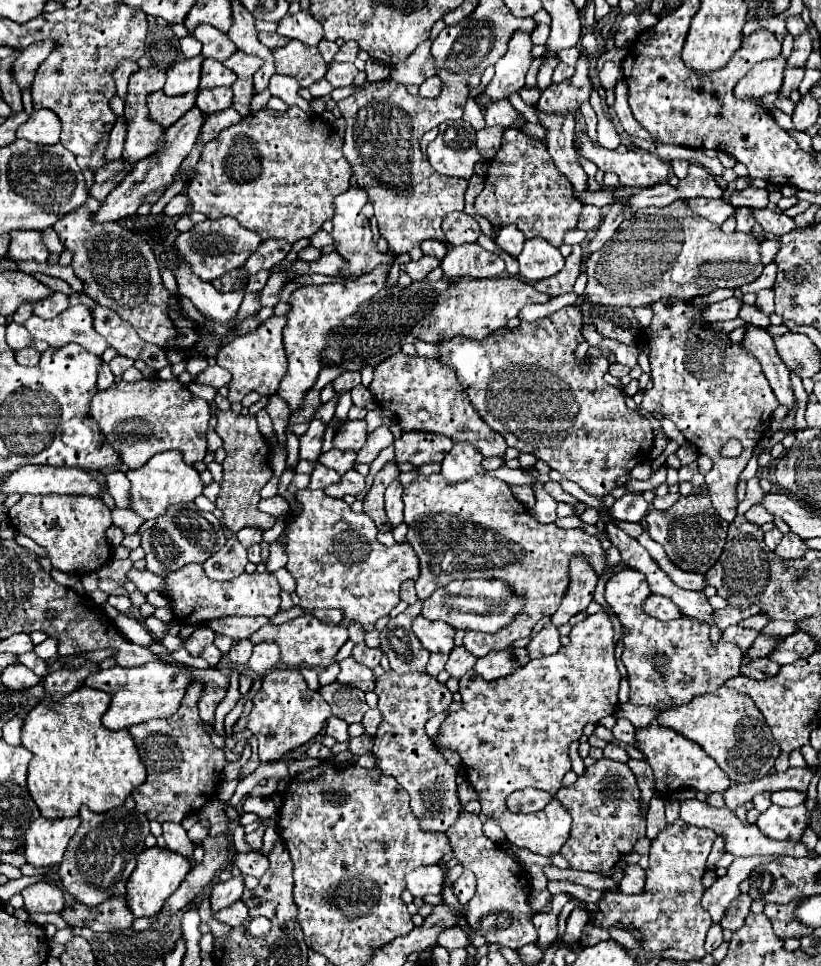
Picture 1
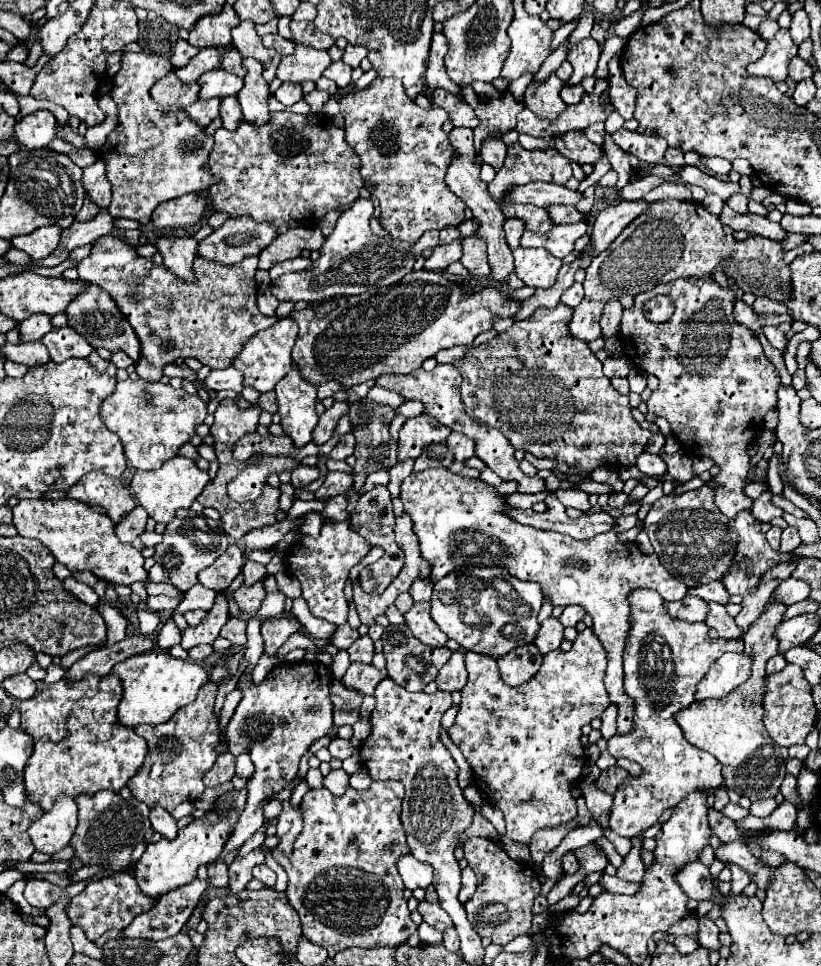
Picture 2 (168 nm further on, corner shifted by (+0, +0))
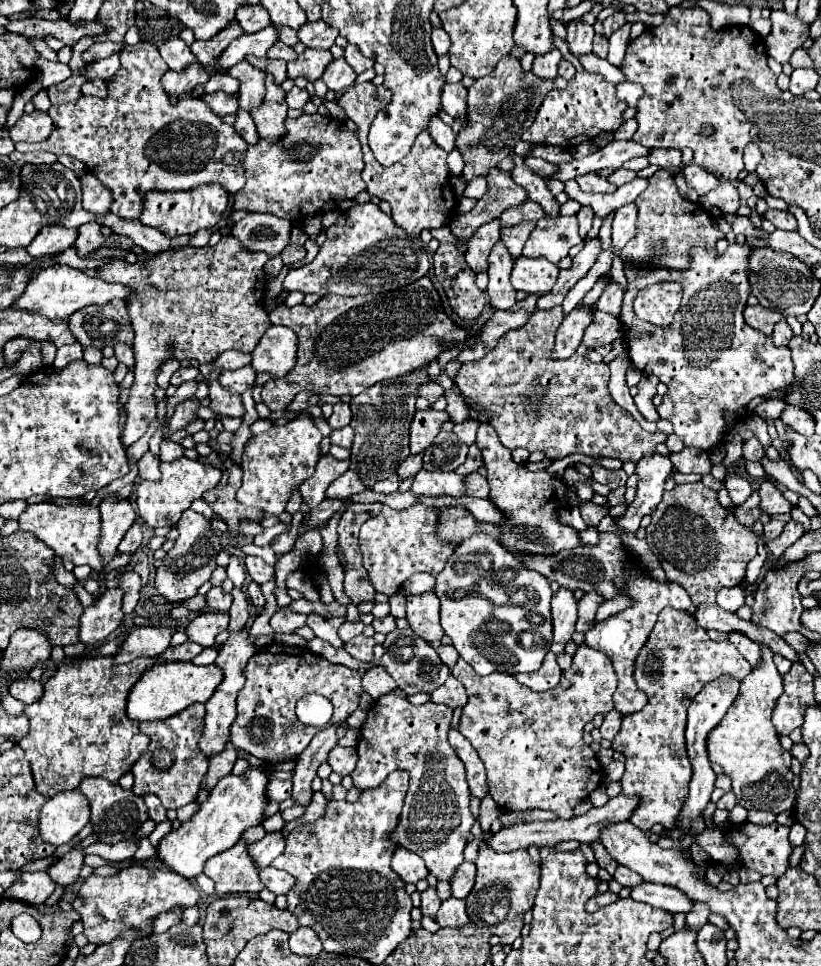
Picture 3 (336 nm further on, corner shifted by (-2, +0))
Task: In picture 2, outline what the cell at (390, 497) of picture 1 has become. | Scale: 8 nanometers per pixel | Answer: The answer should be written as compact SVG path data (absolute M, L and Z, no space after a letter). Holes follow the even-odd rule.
M398 462L394 468L388 470L388 474L390 474L388 490L390 490L392 498L396 498L400 494L400 486L402 486L404 478L412 474L412 466L414 466L414 462Z

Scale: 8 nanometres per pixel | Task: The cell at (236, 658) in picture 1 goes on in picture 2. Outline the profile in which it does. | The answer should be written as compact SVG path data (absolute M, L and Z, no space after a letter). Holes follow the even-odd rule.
M230 616L224 628L220 630L220 636L228 638L234 648L244 648L246 646L246 620Z

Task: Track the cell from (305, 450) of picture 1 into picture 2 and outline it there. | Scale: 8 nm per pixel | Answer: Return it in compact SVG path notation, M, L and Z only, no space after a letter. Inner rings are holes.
M334 402L334 406L328 408L328 410L320 416L320 420L318 420L316 428L314 428L314 438L312 438L312 442L318 444L318 446L324 444L324 442L328 442L330 436L332 436L334 426L336 426L336 422L338 422L338 418L340 418L342 414L348 414L348 404L346 404L346 402Z

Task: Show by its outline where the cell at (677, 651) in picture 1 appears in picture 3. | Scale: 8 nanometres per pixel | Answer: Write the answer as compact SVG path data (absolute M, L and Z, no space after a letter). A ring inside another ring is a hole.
M664 608L658 622L640 650L636 660L636 684L648 696L648 704L638 714L622 718L622 726L612 740L612 748L626 756L626 772L622 776L622 792L640 796L642 804L632 814L630 822L642 832L654 824L672 830L680 822L680 806L686 798L686 786L692 778L692 766L686 754L684 730L686 710L692 698L720 676L730 676L742 682L752 666L730 642L714 642L696 620L676 608Z

